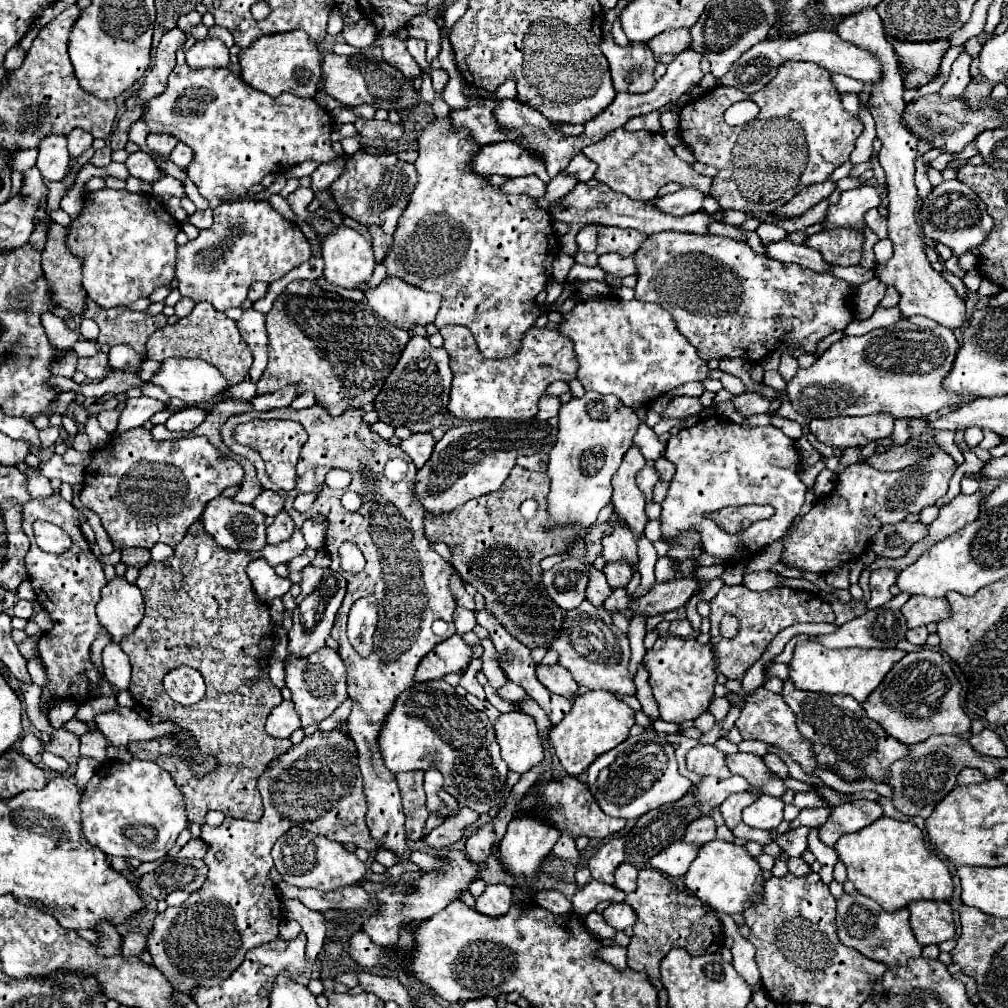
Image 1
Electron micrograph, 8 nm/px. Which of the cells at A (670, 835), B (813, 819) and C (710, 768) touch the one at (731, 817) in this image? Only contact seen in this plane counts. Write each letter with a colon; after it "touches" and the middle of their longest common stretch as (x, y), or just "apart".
A: apart
B: apart
C: apart

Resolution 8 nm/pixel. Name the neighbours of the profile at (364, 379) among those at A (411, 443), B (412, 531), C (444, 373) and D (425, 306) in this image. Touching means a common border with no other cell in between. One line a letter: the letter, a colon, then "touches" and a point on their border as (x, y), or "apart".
A: apart
B: touches (336, 415)
C: touches (391, 370)
D: touches (383, 318)

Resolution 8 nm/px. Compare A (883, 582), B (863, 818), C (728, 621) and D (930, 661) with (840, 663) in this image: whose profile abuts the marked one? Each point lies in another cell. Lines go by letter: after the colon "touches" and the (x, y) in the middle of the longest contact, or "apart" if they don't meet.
A: apart
B: apart
C: apart
D: touches (884, 677)

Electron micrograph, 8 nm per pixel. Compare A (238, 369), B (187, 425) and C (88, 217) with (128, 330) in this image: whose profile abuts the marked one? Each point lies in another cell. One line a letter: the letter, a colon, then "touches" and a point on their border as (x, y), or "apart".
A: touches (150, 335)
B: apart
C: touches (105, 307)

